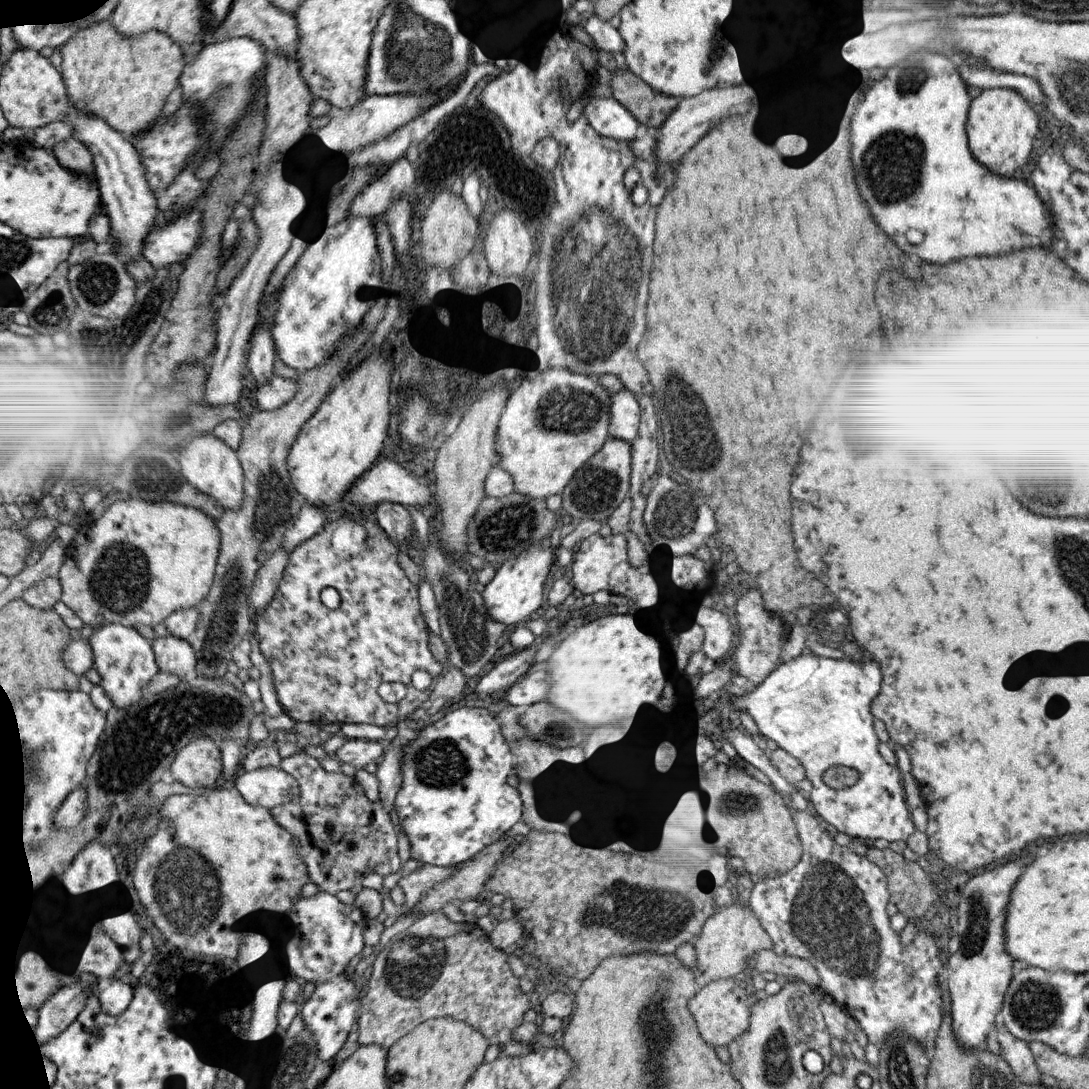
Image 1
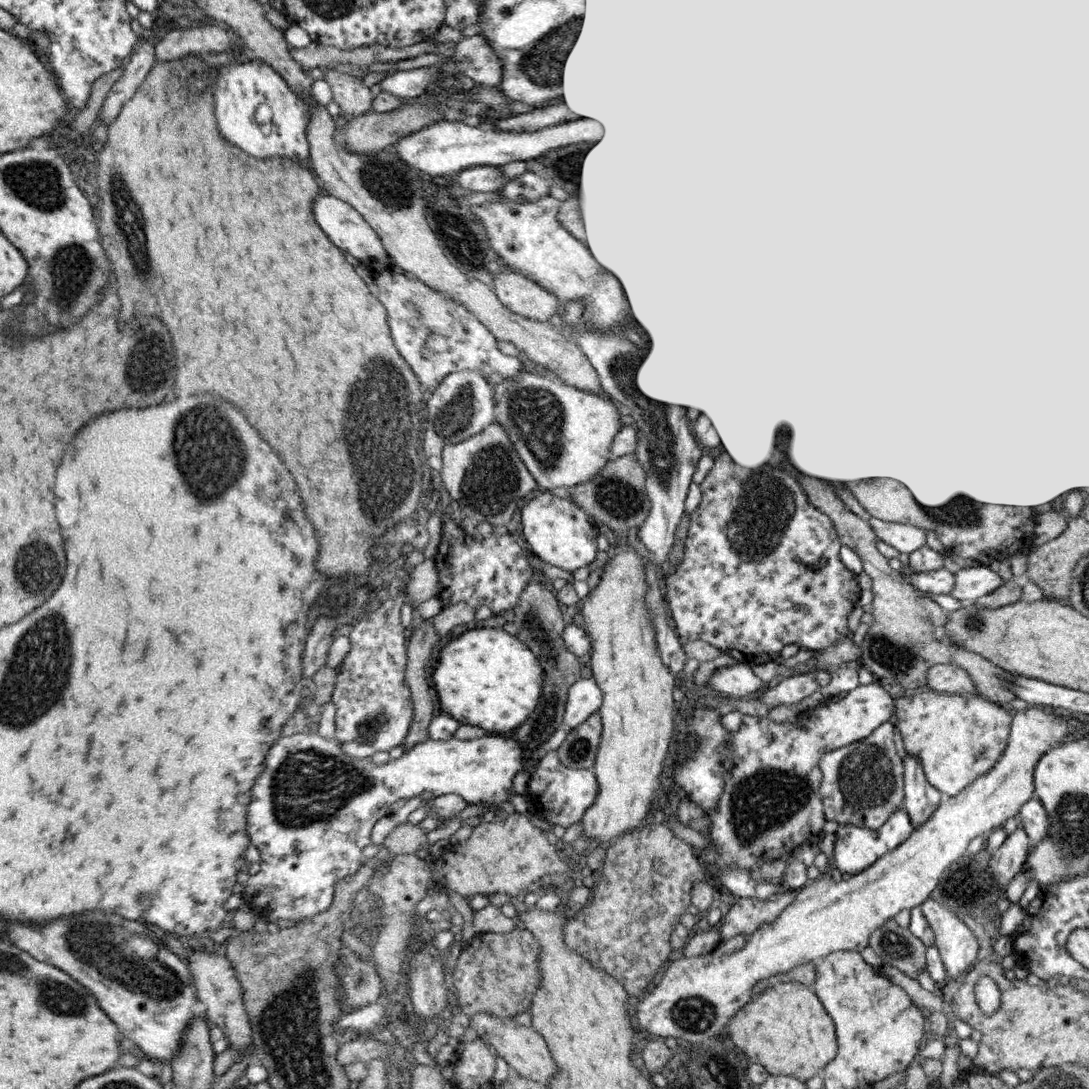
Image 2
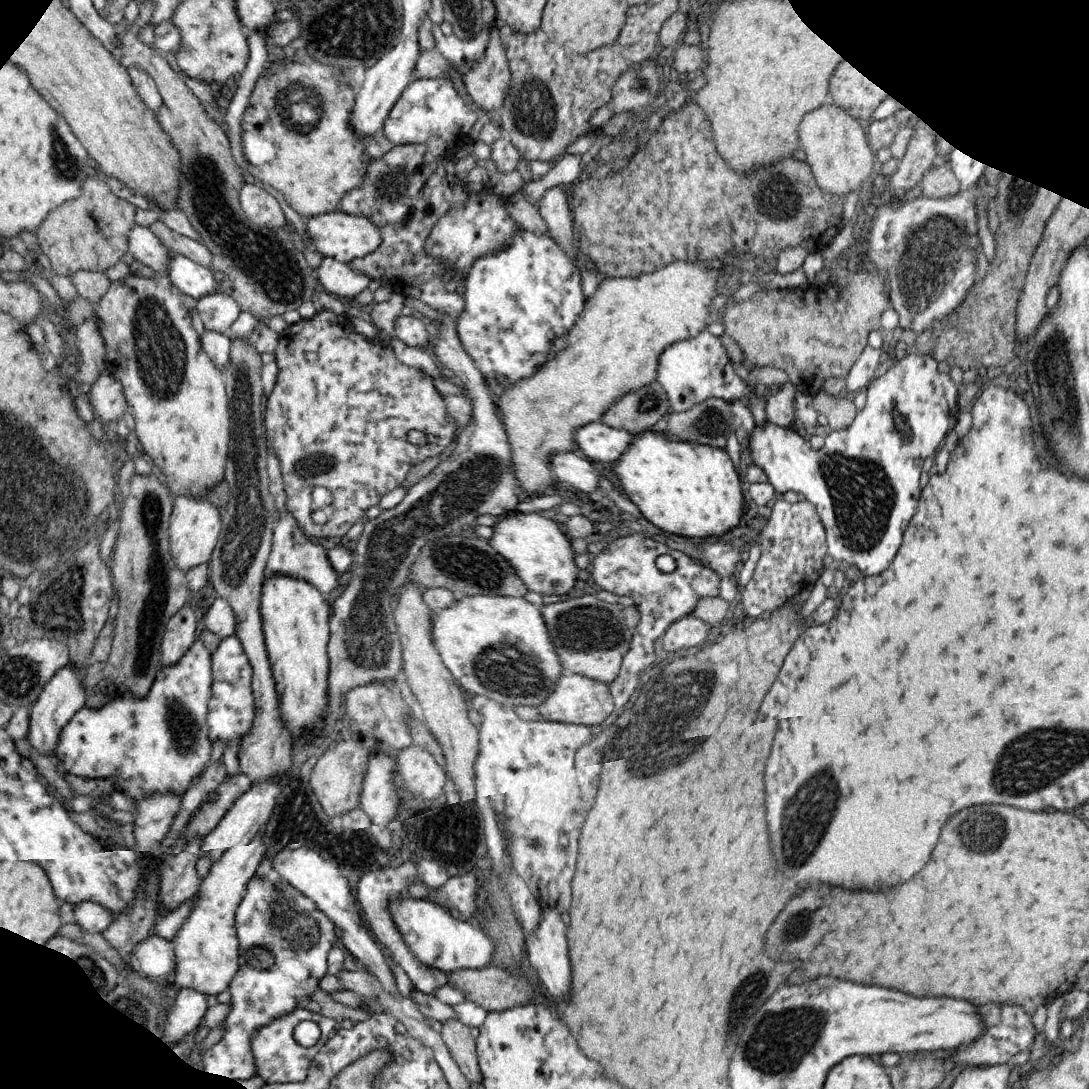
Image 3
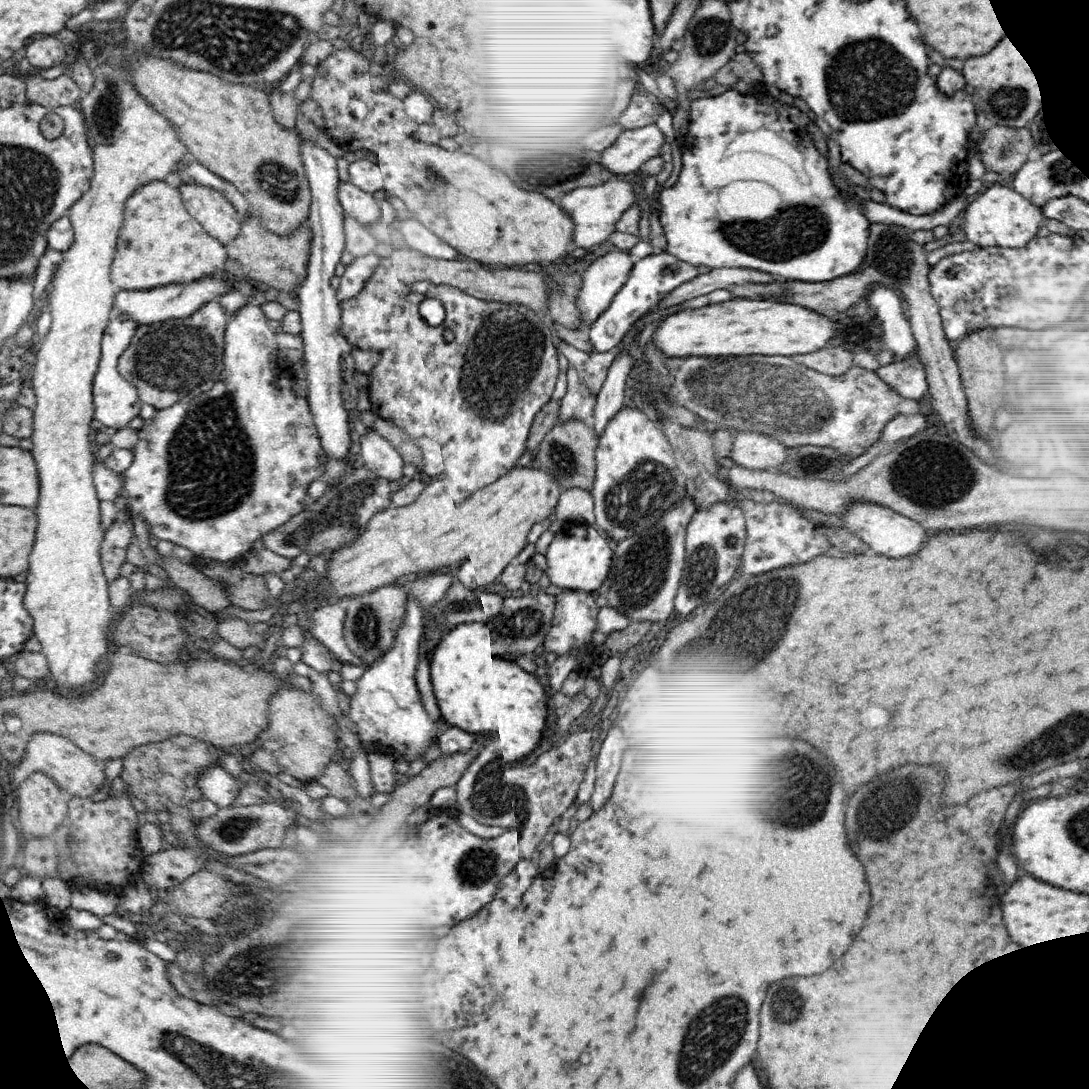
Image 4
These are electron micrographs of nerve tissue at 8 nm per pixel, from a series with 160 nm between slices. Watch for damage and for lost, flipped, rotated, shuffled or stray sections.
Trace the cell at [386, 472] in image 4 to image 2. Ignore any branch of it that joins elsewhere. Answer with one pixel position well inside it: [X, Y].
[736, 680]

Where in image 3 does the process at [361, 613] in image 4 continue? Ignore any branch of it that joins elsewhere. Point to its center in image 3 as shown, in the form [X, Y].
[637, 413]

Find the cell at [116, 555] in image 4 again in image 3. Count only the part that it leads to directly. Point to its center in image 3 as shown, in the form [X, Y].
[552, 96]

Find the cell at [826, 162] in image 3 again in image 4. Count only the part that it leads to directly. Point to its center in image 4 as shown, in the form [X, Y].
[77, 774]

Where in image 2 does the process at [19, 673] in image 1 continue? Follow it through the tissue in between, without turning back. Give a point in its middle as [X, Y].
[1050, 564]

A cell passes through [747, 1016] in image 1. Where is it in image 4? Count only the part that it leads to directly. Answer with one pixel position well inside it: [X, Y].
[42, 804]

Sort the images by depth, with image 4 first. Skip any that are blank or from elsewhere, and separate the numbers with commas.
4, 2, 3, 1

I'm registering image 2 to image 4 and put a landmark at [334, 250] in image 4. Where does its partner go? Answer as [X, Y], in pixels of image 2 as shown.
[887, 613]

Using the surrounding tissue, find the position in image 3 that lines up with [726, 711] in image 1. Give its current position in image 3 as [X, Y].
[792, 466]

